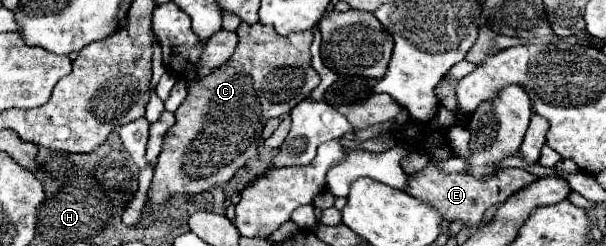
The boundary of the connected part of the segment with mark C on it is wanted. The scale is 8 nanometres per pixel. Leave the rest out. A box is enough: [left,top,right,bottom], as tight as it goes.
[146,22,320,208]

